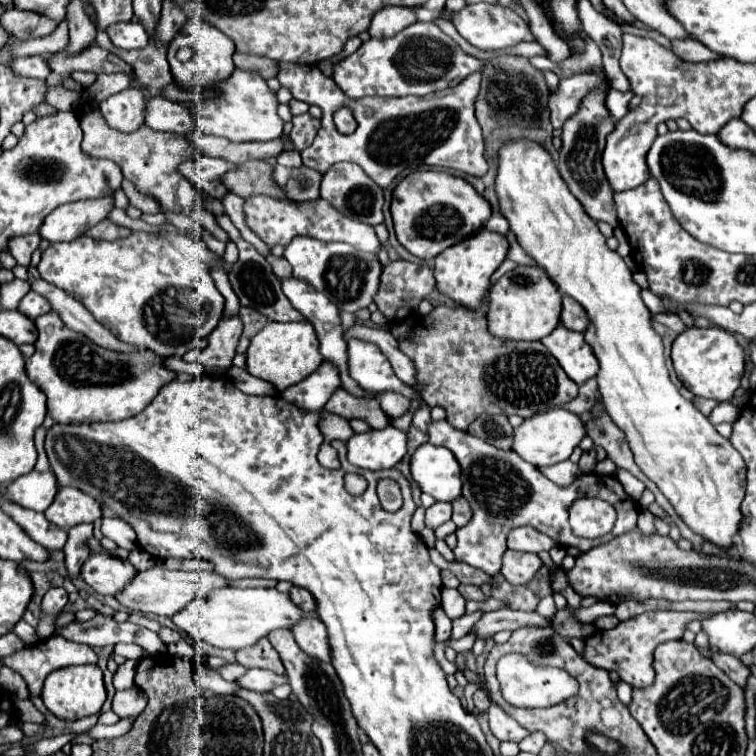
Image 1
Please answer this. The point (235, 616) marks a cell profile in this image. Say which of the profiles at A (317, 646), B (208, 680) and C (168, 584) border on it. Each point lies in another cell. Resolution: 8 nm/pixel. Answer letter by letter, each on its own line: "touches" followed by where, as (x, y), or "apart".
A: touches (301, 620)
B: apart
C: touches (196, 599)

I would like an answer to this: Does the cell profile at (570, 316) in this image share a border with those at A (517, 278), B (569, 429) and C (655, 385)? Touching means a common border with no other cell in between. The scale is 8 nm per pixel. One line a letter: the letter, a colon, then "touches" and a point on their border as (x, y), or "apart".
A: touches (561, 309)
B: apart
C: touches (580, 306)

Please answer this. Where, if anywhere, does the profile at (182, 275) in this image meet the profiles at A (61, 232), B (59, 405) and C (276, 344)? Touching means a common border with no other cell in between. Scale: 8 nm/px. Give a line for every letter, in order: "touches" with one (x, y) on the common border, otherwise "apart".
A: touches (69, 240)
B: touches (154, 352)
C: apart

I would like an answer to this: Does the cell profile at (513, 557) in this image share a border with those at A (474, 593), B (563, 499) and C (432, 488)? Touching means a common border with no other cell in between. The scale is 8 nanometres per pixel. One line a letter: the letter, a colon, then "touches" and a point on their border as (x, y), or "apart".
A: apart
B: touches (501, 560)
C: apart

